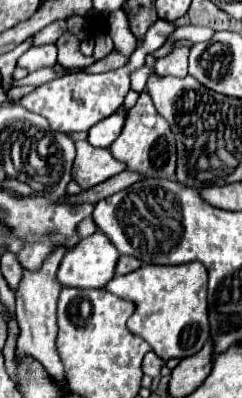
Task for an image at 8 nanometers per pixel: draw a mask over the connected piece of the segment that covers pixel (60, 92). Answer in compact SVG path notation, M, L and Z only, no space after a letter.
M156 19L150 29L146 31L146 41L136 47L136 51L130 55L130 61L114 71L108 73L100 73L100 75L88 75L88 73L68 73L64 77L58 77L54 81L48 81L40 87L36 87L32 93L28 93L26 97L20 99L22 107L26 107L32 113L42 115L44 119L48 119L50 129L54 131L62 131L62 133L74 133L74 131L88 131L92 125L96 125L98 121L102 121L104 117L112 115L122 103L126 93L130 91L130 73L140 69L144 65L144 57L146 53L152 53L156 49L160 49L166 41L166 37L176 29L176 25L164 21L164 19Z

